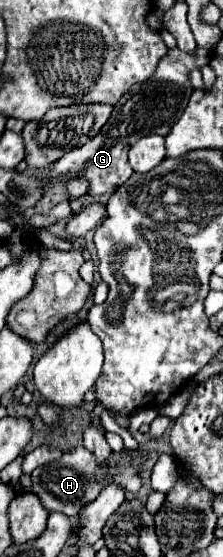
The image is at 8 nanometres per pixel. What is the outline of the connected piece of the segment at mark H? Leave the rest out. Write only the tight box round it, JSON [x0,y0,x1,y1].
[32,447,146,521]

